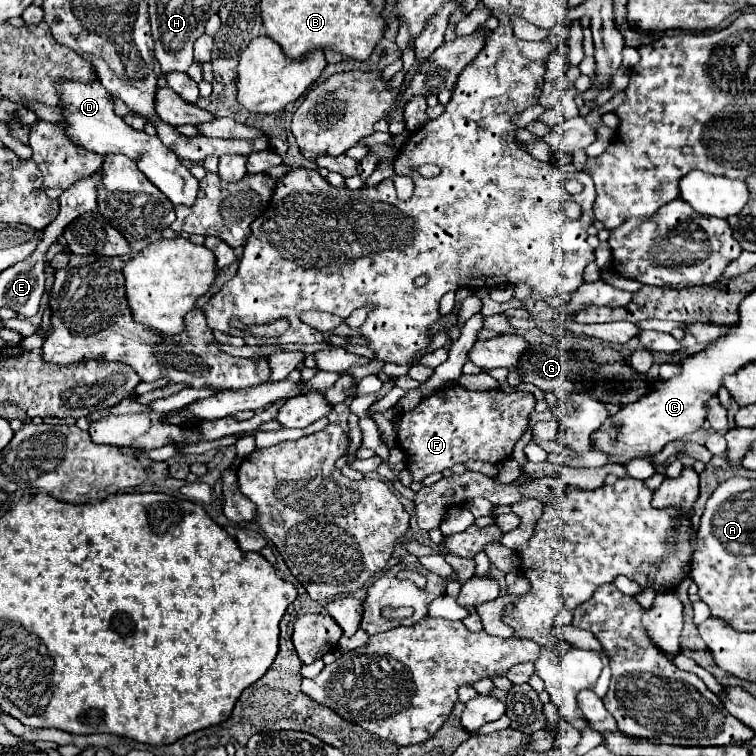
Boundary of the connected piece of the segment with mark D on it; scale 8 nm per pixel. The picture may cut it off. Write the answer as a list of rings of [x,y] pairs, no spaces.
[[[62,81],[58,85],[58,91],[62,93],[62,107],[64,107],[64,123],[66,131],[78,145],[100,153],[100,155],[122,154],[130,159],[138,161],[138,169],[174,203],[174,205],[192,205],[198,191],[198,181],[194,175],[180,163],[178,155],[162,145],[162,141],[156,135],[146,135],[144,131],[130,129],[130,125],[124,123],[118,115],[114,115],[112,99],[106,89],[94,81],[92,85],[74,83],[74,81]]]

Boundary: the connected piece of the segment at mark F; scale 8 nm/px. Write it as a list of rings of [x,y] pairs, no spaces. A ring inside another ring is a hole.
[[[454,383],[434,391],[412,411],[402,413],[398,419],[396,441],[406,453],[408,471],[416,483],[432,473],[450,469],[456,463],[488,461],[498,465],[512,455],[516,441],[528,427],[528,415],[534,411],[534,407],[536,399],[532,393],[506,393],[502,389],[470,391]]]

